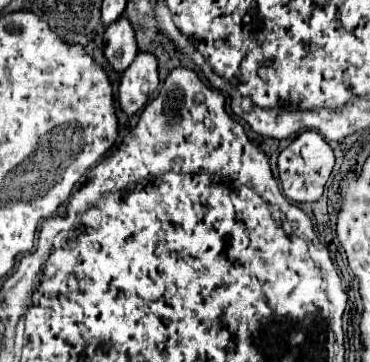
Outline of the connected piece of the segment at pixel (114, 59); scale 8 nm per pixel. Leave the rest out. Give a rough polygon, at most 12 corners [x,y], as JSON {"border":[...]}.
{"border":[[125,16],[105,30],[105,58],[121,74],[137,56]]}

